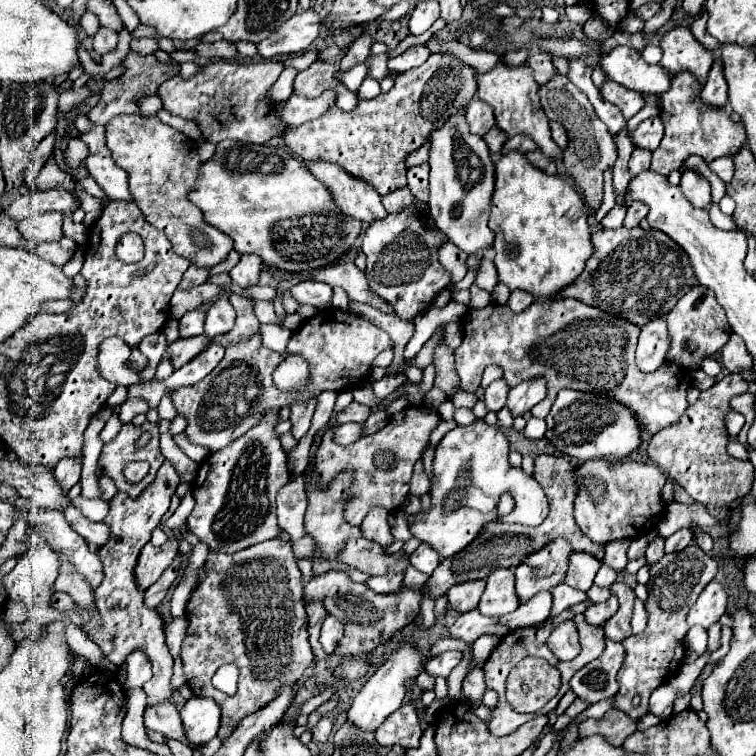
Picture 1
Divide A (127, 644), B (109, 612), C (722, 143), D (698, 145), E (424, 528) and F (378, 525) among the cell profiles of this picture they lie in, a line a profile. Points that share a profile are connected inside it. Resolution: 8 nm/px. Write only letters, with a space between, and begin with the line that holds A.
A B
C D
E
F

